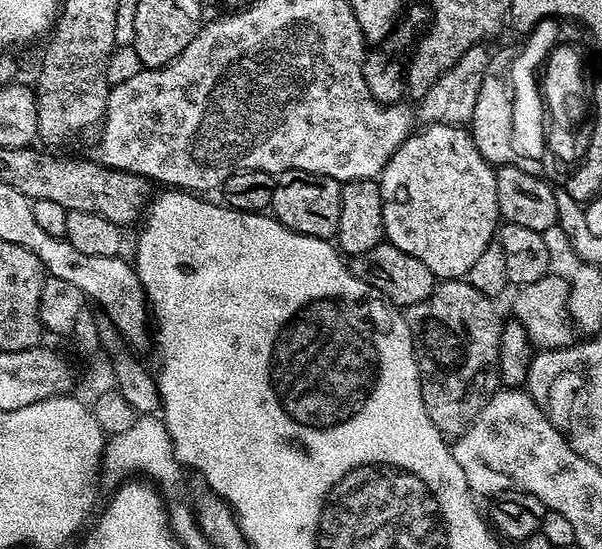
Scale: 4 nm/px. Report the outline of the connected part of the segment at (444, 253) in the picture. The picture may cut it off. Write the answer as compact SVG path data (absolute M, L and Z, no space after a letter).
M427 124L421 129L423 132L415 131L407 136L406 140L392 154L390 161L384 166L382 175L378 180L380 194L382 195L382 205L384 206L384 230L386 240L395 244L404 254L412 254L412 258L420 258L428 270L432 270L435 278L442 280L457 280L466 278L476 261L480 259L486 247L495 239L500 227L500 217L498 215L498 199L496 198L496 178L495 169L482 157L480 150L476 150L476 142L471 138L469 131L465 127L456 124Z

